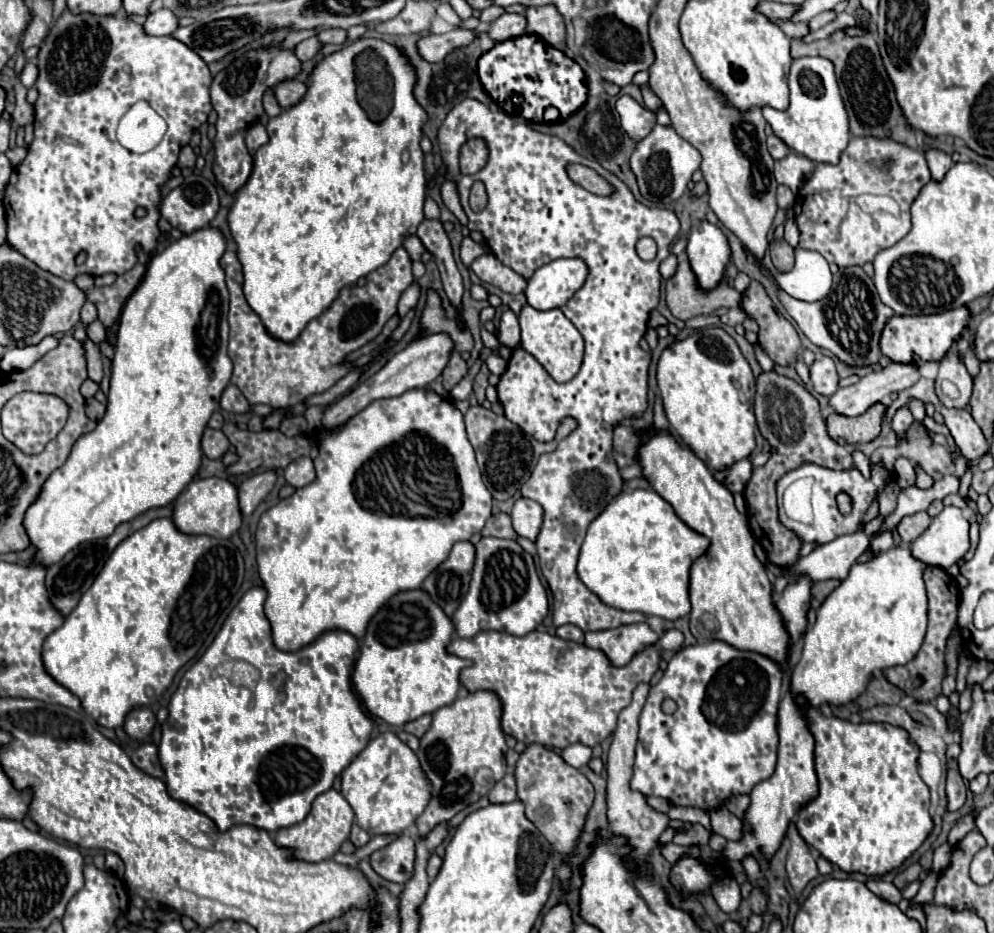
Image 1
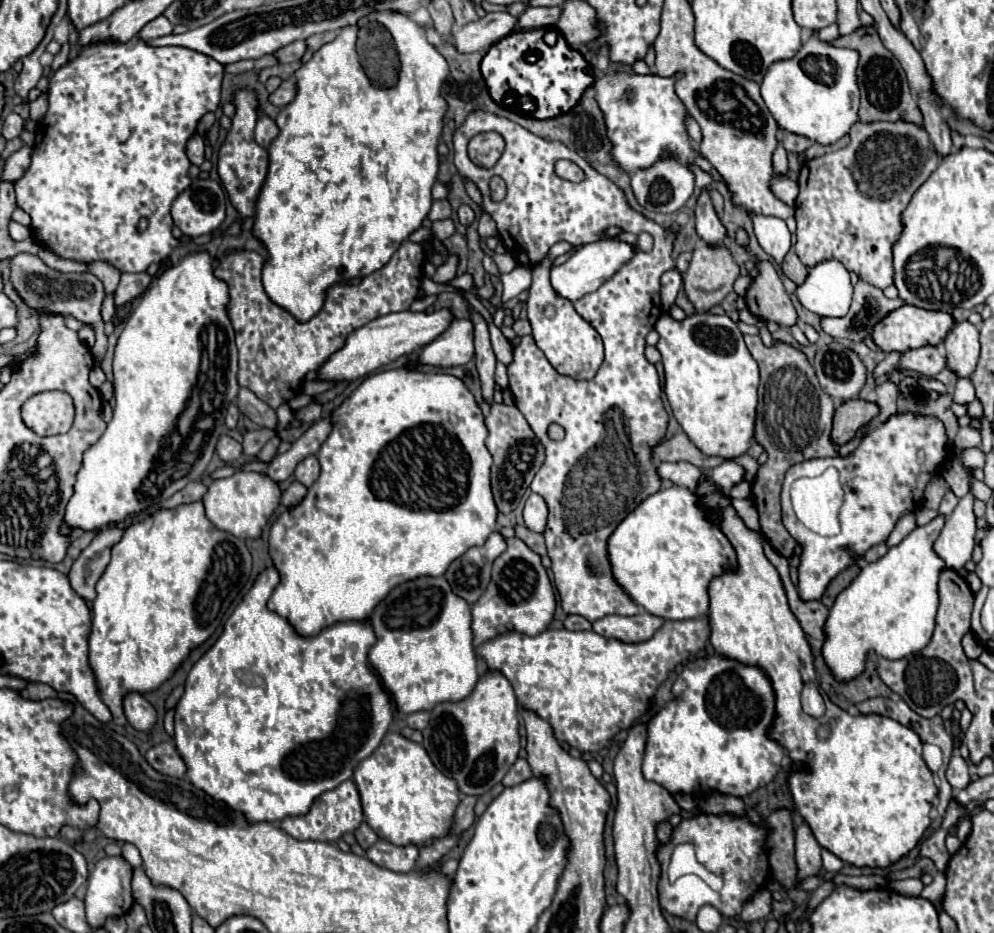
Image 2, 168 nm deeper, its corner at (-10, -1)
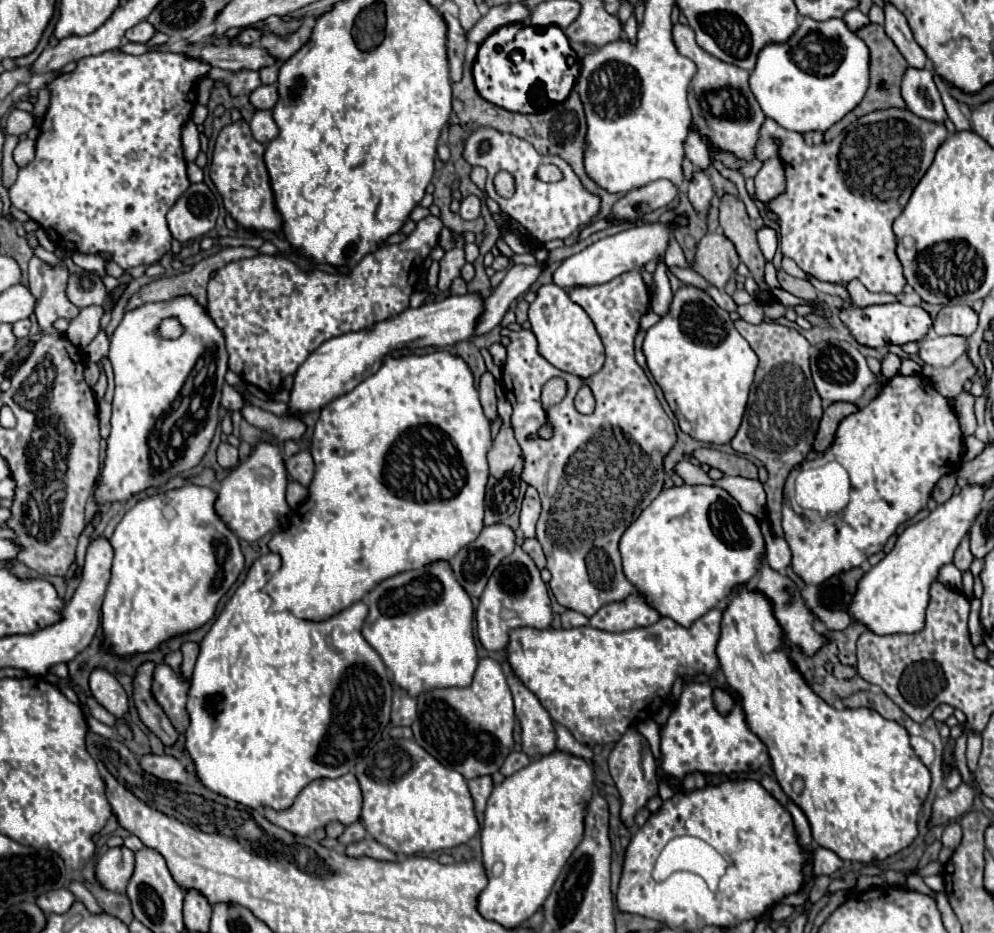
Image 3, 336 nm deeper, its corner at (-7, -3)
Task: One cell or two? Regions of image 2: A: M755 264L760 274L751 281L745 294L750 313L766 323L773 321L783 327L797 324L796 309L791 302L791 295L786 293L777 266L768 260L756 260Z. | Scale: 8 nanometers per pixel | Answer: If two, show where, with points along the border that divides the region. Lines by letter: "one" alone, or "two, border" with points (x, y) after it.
A: one

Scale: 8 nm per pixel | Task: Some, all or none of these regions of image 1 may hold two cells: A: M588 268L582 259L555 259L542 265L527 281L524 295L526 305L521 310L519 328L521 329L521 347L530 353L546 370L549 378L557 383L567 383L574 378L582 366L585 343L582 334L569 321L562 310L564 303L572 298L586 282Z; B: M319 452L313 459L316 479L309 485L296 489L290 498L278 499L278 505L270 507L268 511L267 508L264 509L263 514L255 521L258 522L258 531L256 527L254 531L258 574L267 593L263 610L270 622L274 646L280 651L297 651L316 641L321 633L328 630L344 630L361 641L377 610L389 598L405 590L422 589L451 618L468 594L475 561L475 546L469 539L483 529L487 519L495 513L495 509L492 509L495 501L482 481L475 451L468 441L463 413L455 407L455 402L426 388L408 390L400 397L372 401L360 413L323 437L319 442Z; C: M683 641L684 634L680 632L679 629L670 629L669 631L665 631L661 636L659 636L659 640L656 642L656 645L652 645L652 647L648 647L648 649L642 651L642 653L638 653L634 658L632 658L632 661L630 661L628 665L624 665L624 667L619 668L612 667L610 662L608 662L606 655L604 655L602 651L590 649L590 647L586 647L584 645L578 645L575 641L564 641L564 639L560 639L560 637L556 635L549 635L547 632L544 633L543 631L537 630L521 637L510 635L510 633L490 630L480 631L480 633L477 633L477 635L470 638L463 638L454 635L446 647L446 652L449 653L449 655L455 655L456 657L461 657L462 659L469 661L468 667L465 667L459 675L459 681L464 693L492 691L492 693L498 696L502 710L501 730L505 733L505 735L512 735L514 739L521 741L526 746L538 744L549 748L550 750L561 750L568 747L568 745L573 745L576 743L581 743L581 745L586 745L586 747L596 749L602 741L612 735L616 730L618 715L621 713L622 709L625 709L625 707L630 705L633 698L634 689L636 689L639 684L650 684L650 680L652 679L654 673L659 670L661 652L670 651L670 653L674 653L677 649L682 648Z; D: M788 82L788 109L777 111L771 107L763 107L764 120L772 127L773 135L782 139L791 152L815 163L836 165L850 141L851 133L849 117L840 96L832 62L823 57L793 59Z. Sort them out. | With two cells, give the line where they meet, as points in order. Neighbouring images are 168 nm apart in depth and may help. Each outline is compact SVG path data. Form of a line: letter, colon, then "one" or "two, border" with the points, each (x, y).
A: two, border (526, 304), (538, 310), (558, 308)
B: two, border (468, 540), (459, 540), (449, 550), (447, 557), (423, 581), (421, 588)
C: one
D: one

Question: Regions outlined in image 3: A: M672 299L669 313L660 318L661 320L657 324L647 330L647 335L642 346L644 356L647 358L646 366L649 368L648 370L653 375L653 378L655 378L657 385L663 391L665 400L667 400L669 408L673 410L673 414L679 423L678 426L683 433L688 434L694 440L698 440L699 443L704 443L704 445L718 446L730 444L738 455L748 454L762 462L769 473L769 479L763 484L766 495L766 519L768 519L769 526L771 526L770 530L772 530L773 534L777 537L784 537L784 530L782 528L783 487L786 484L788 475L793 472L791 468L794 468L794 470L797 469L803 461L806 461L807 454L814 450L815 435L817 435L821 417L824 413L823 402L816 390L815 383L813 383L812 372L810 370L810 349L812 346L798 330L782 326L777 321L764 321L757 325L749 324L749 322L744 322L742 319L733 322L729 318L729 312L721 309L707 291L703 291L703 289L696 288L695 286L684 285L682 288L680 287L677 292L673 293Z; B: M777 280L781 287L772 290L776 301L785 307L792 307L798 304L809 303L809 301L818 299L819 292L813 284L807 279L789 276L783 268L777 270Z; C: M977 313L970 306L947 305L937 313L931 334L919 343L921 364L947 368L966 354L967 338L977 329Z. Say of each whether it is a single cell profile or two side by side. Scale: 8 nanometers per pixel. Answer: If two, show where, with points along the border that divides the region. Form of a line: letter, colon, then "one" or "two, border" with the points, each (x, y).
A: two, border (734, 322), (733, 325), (736, 331), (756, 355), (757, 364), (742, 420), (730, 443)
B: two, border (780, 287), (793, 294), (806, 302)
C: two, border (932, 333), (939, 335), (962, 335), (966, 339)

